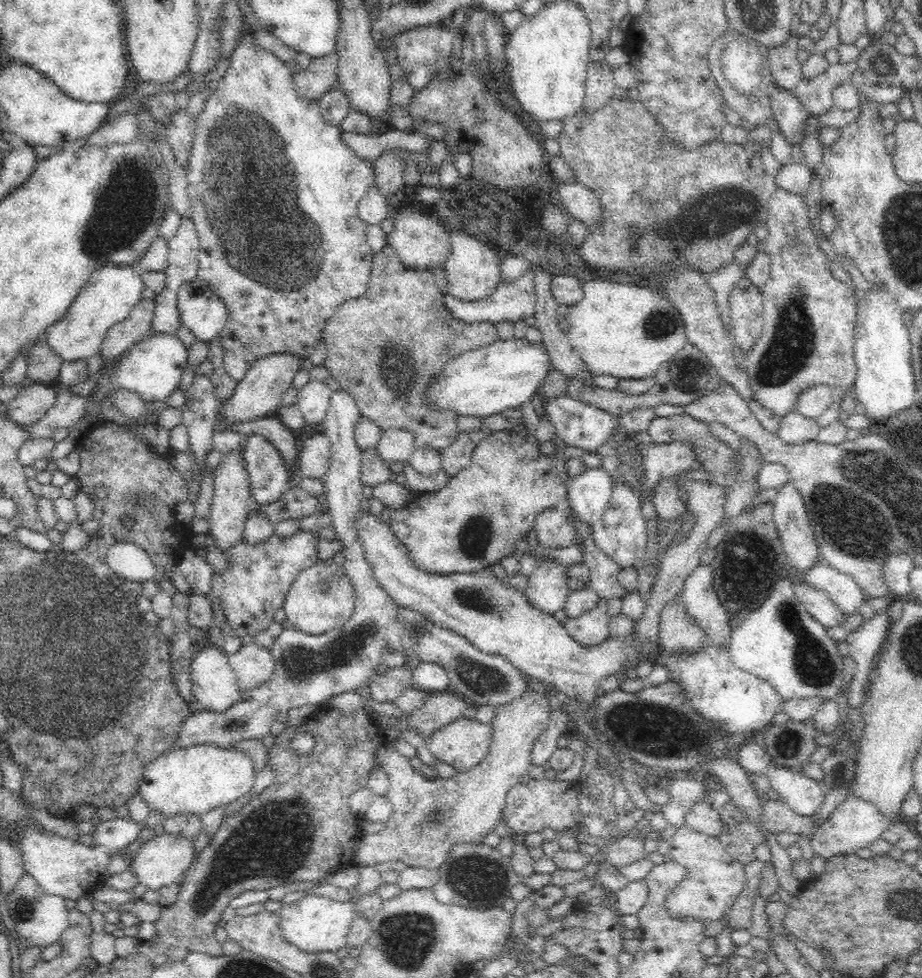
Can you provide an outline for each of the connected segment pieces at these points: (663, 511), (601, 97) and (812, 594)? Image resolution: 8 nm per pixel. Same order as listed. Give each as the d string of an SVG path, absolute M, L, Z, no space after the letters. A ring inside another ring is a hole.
M661 480L653 490L653 501L662 521L677 523L688 516L688 504L680 499L673 481Z
M606 60L590 62L587 68L583 110L596 110L613 97L616 89L613 72L614 68Z
M800 580L793 585L793 591L806 612L824 628L829 629L842 624L844 613L828 598L824 591L812 589Z

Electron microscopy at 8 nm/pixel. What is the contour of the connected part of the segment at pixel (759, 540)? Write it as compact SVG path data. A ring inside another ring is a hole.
M771 503L761 504L737 518L736 524L730 524L723 541L715 547L716 557L711 563L714 592L728 615L744 608L744 613L756 610L770 596L774 578L787 560L773 521ZM762 552L768 552L768 558Z

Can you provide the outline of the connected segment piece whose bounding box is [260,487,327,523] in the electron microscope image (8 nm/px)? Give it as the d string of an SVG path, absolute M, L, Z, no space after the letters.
M300 487L290 488L278 502L260 507L269 521L273 523L290 520L290 518L300 520L300 518L312 516L312 514L322 514L327 510L319 504L316 497L308 495Z

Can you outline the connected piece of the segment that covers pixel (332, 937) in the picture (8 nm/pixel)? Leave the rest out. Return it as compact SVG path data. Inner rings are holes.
M325 891L308 896L296 904L283 905L278 915L282 939L302 953L317 955L325 952L336 953L340 949L348 948L347 938L356 916L356 907L353 898L340 900Z

